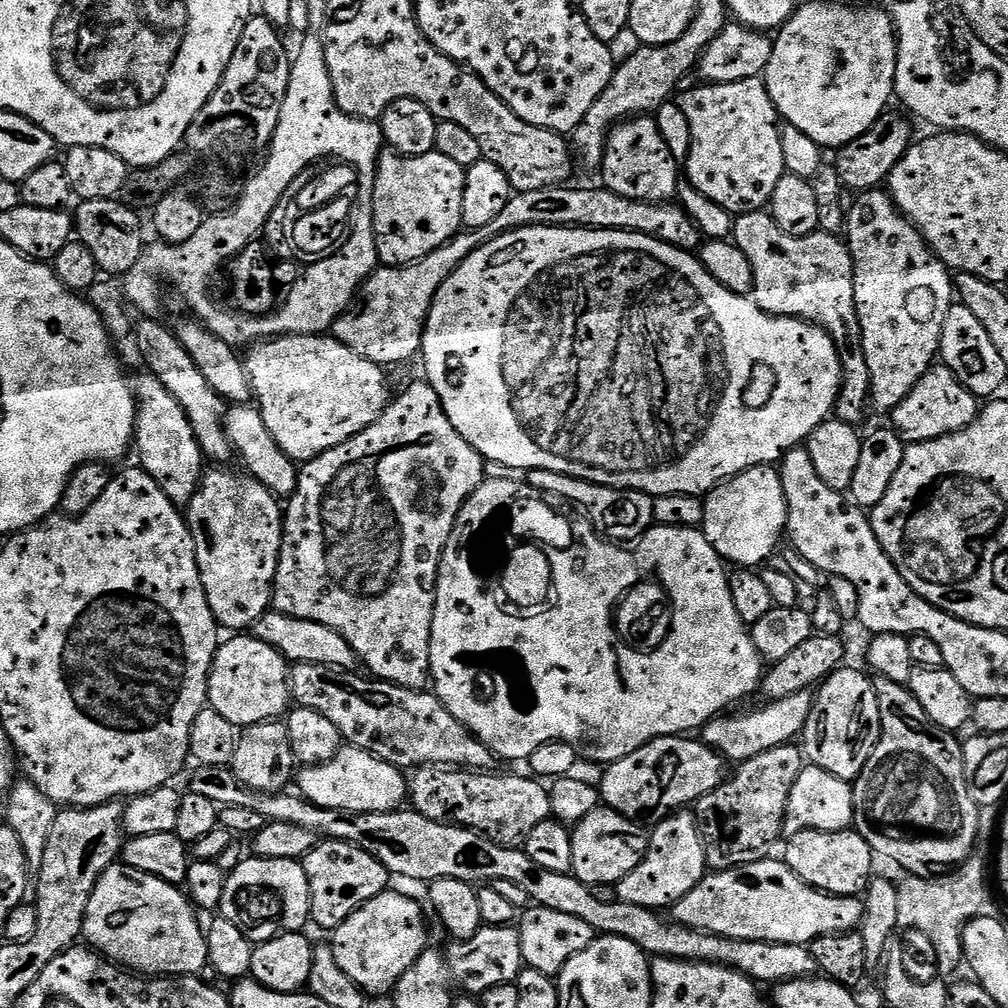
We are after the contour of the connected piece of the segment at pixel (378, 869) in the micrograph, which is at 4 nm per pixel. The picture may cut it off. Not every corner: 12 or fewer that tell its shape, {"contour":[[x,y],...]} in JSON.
{"contour":[[345,840],[302,863],[311,923],[336,929],[389,887],[388,868]]}

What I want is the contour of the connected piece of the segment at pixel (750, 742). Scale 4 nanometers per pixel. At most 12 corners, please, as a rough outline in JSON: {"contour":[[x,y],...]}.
{"contour":[[813,693],[716,716],[703,743],[743,762],[792,744]]}

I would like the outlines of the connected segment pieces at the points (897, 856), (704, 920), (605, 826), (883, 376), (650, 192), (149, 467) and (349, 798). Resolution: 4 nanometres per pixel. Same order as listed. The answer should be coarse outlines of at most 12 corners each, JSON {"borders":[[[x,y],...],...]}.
{"borders":[[[876,676],[854,830],[905,873],[973,855],[964,746]],[[783,859],[709,871],[682,926],[811,945],[859,929],[864,902],[811,888]],[[603,806],[571,833],[571,875],[619,884],[642,862],[645,825]],[[884,190],[846,212],[870,404],[937,363],[954,276]],[[652,118],[609,131],[603,187],[668,202],[676,160]],[[147,370],[134,380],[135,451],[186,506],[206,457],[190,418]],[[341,747],[301,767],[299,795],[319,808],[395,812],[405,773]]]}

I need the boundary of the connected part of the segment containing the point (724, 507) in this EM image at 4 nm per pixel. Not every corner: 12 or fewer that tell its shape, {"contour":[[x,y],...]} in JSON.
{"contour":[[775,467],[739,472],[703,497],[721,560],[755,569],[788,527]]}

